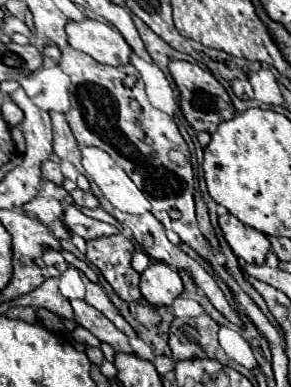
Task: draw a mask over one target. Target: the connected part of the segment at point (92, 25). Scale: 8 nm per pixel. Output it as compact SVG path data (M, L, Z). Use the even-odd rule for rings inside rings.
M93 19L71 21L67 25L67 37L71 47L91 55L95 61L121 67L131 63L133 49L127 45L123 35L107 23Z

